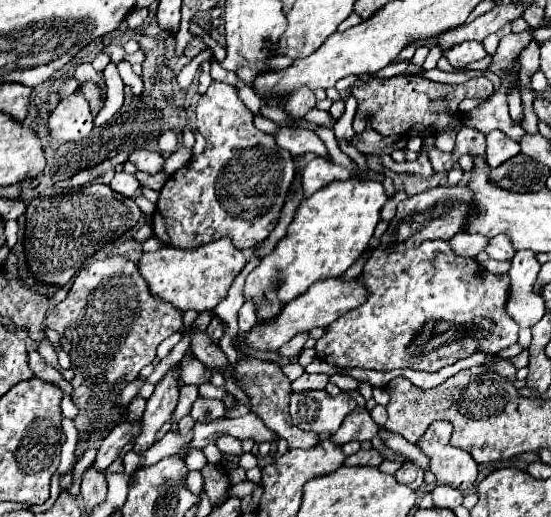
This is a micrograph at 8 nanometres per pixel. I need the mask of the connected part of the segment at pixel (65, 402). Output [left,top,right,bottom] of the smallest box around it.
[62,394,78,420]

